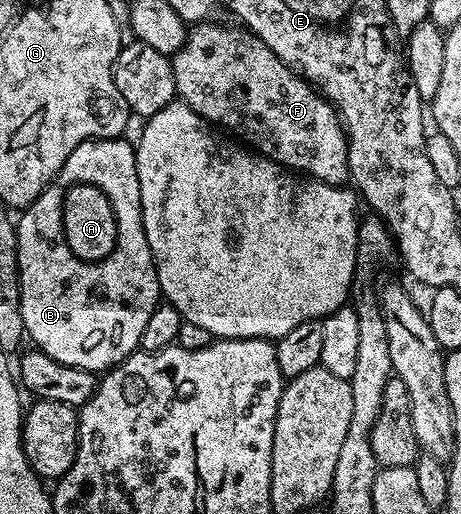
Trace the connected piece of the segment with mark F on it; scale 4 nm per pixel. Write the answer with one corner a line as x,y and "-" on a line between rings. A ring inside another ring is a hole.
221,22
192,25
183,46
173,53
171,59
180,103
191,106
191,110
195,110
195,114
202,116
210,126
226,128
221,129
226,133
234,132
229,134
282,168
319,180
322,184
344,185
349,180
349,142
337,109
308,80
287,67
262,40
223,25

